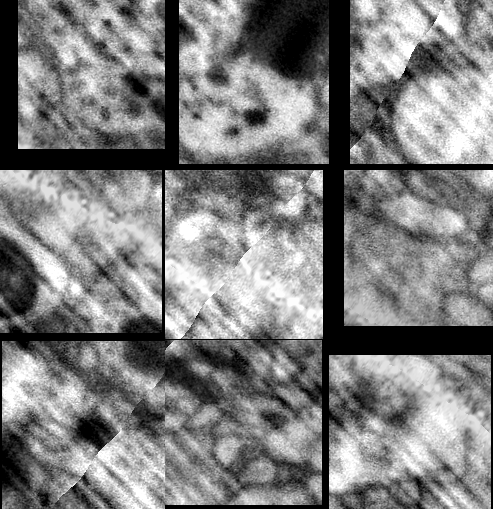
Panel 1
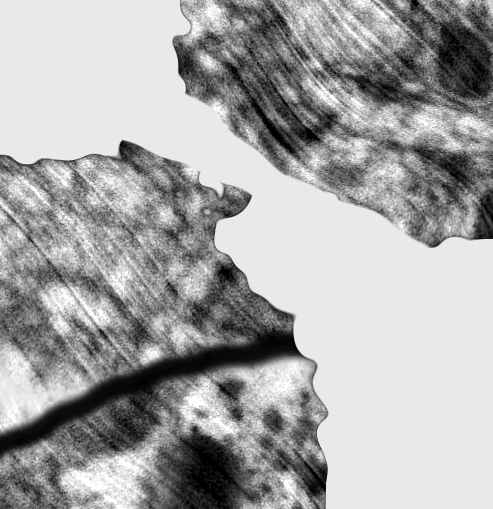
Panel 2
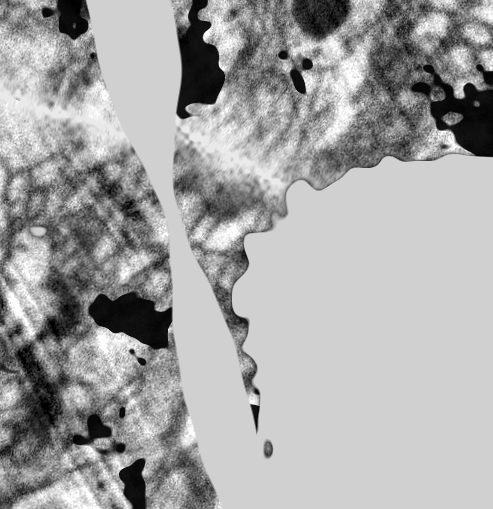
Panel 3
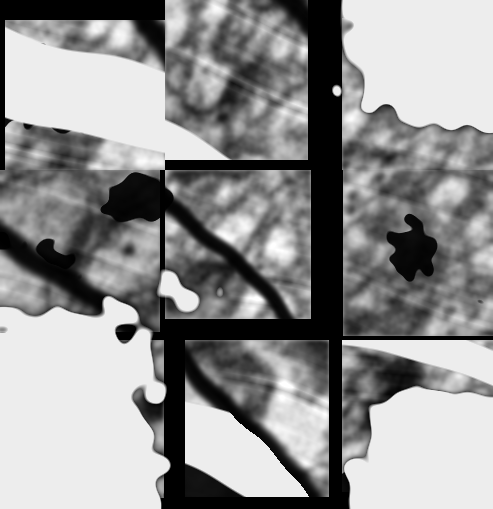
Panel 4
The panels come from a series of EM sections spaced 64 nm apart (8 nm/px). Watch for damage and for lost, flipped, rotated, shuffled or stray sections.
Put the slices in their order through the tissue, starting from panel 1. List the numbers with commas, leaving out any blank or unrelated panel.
1, 2, 3, 4

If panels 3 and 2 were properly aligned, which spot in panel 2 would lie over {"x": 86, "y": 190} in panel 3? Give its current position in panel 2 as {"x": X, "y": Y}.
{"x": 272, "y": 71}

